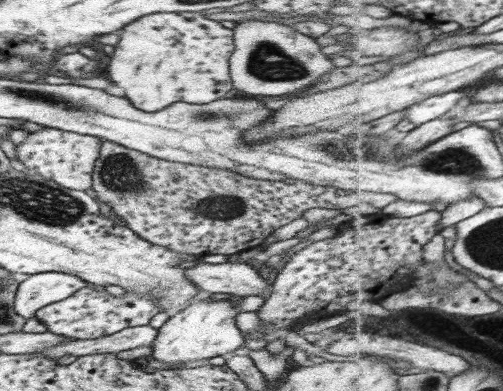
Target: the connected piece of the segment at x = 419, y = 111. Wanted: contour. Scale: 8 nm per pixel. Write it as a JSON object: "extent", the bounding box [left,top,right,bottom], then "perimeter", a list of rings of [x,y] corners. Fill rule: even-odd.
{"extent":[404,90,464,126],"perimeter":[[[459,90],[442,93],[438,96],[431,96],[418,104],[413,104],[410,108],[406,108],[404,117],[415,122],[417,126],[420,126],[425,122],[444,116],[446,112],[452,110],[462,98],[464,98],[464,92]]]}

